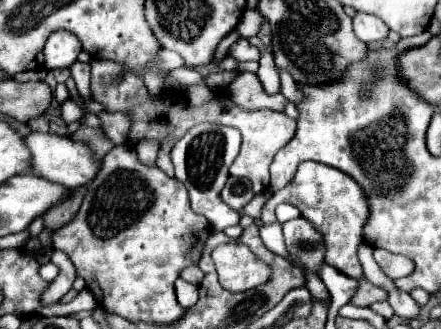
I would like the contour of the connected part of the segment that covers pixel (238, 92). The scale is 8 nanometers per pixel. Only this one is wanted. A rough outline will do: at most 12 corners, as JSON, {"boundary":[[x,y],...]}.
{"boundary":[[239,72],[227,94],[249,110],[283,112],[283,94],[265,94],[257,74]]}

